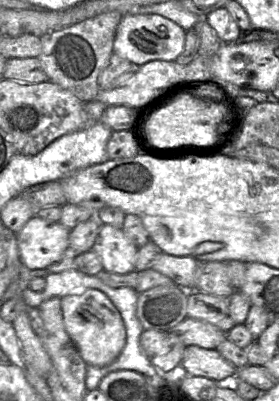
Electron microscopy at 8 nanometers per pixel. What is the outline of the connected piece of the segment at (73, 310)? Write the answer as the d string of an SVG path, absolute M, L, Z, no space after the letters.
M87 289L61 298L66 332L87 365L104 367L114 362L126 344L122 316L112 301L101 291Z

